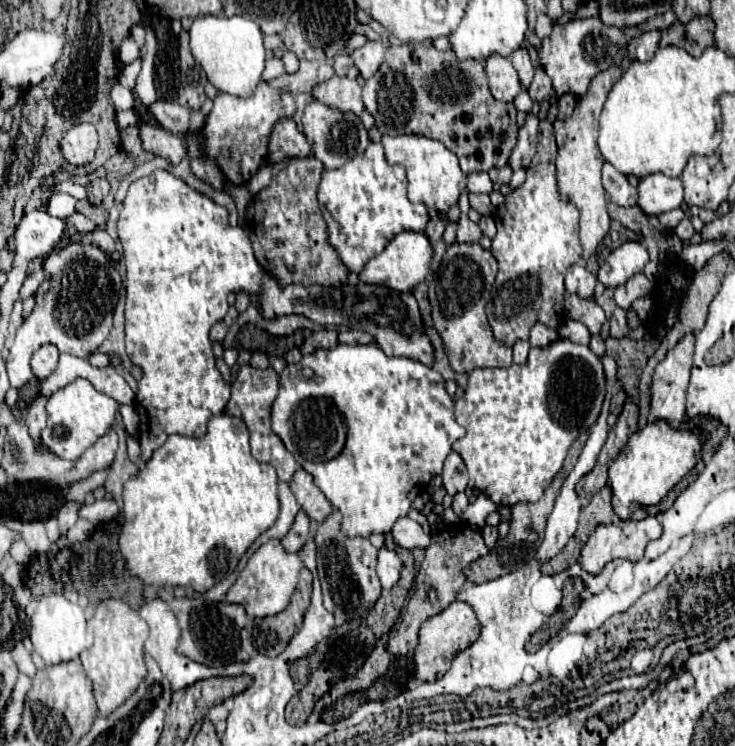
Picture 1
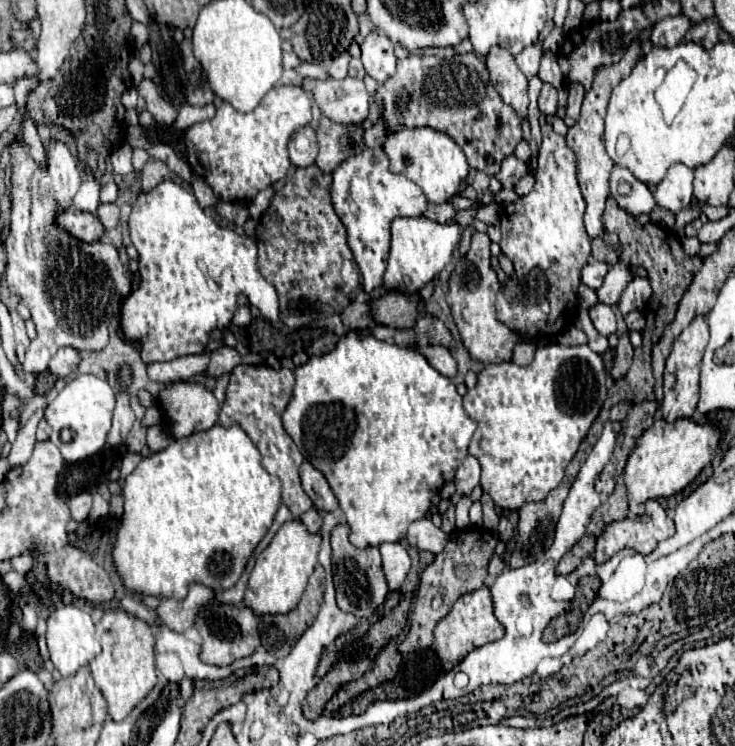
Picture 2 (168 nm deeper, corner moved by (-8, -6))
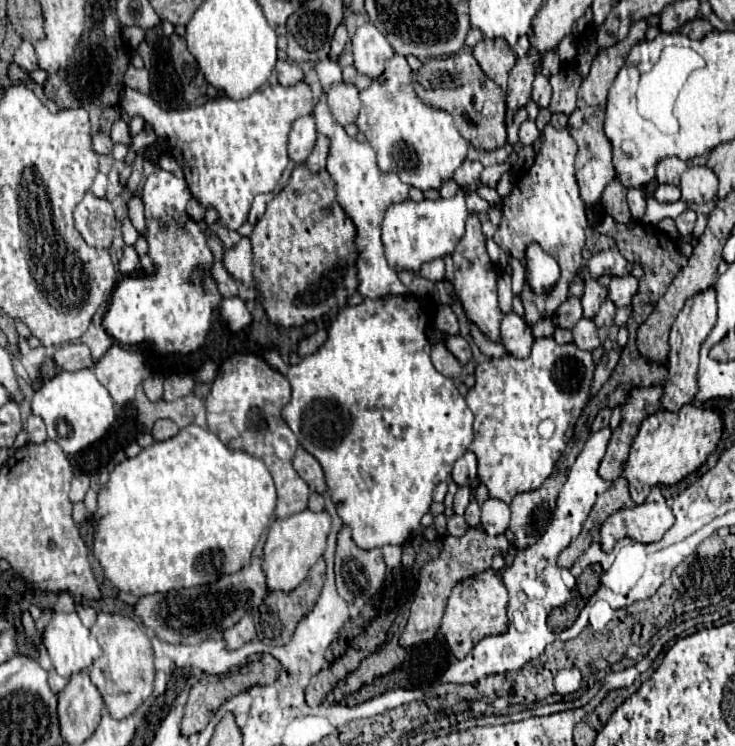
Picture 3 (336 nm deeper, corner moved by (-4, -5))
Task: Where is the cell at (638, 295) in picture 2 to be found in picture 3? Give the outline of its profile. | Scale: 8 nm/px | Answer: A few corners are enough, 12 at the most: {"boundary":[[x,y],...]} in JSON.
{"boundary":[[613,277],[607,289],[615,307],[629,307],[637,293],[637,279]]}

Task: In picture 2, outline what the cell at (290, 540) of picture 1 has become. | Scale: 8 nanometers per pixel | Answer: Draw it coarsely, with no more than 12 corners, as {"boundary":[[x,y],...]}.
{"boundary":[[311,508],[301,516],[301,522],[309,530],[319,530],[323,516],[317,508]]}

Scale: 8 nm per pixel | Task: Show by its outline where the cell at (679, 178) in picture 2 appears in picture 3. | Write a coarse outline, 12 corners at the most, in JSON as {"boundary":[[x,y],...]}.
{"boundary":[[665,157],[657,165],[659,185],[679,185],[679,175],[687,169],[677,157]]}

